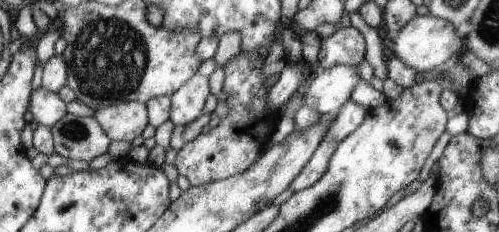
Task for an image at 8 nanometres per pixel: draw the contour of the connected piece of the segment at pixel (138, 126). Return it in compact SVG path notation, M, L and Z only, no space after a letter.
M136 101L96 109L92 116L110 140L131 142L148 123L146 105Z

